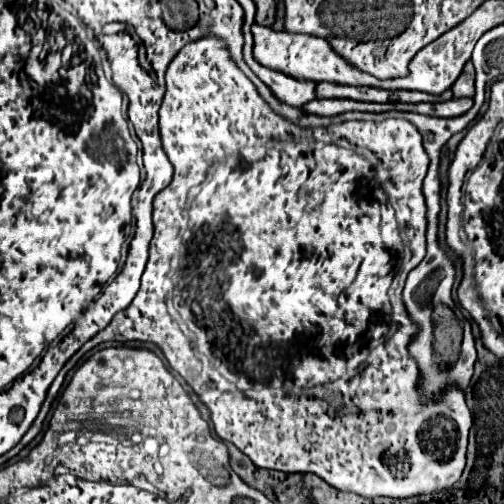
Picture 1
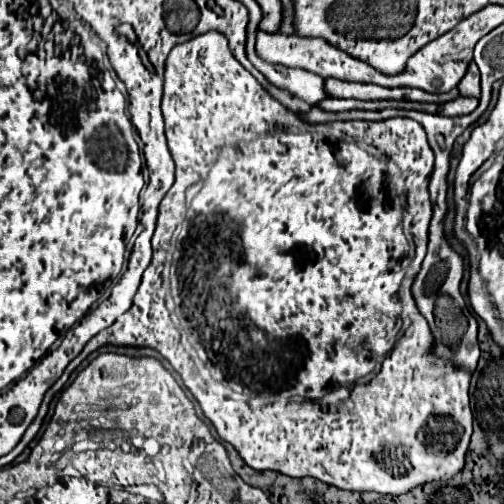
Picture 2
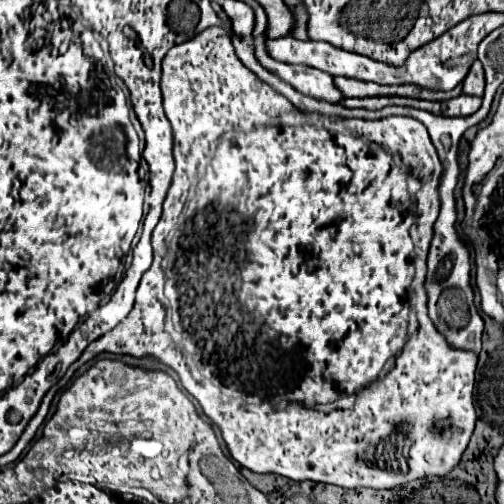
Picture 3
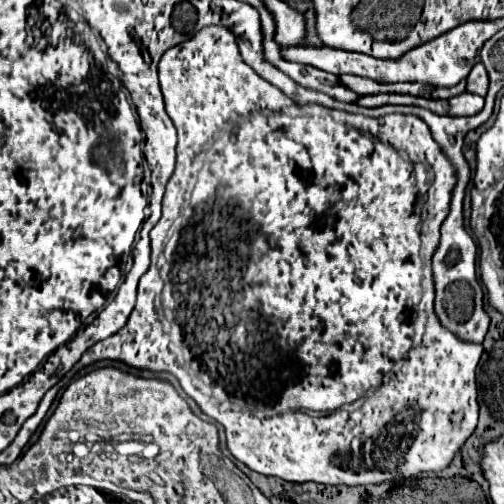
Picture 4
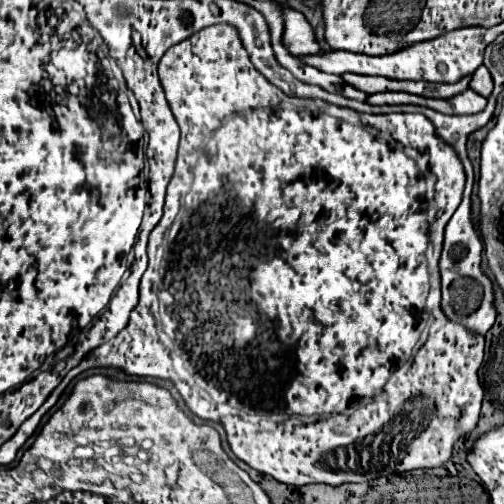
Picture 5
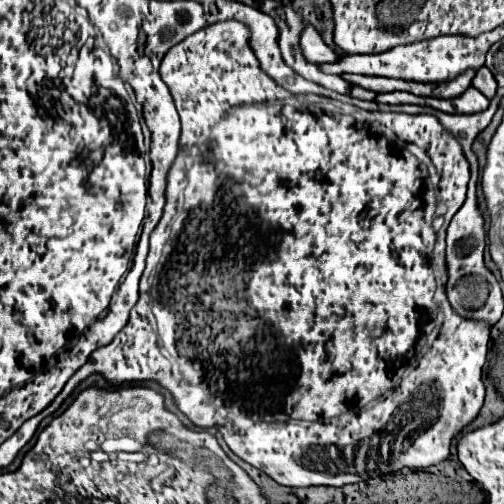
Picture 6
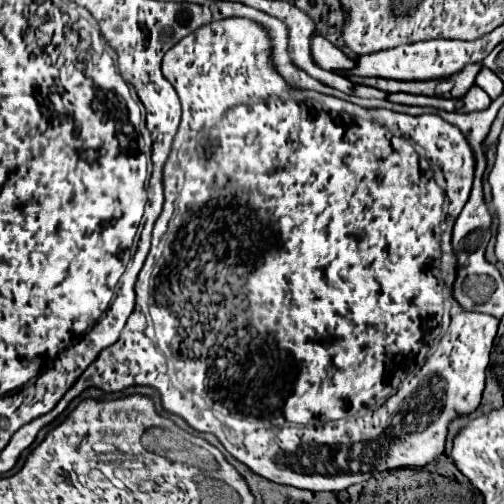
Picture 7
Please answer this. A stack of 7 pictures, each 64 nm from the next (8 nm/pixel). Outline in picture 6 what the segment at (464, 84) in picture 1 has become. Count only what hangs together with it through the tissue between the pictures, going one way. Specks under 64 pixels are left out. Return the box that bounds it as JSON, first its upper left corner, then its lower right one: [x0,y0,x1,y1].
[472,66,498,98]

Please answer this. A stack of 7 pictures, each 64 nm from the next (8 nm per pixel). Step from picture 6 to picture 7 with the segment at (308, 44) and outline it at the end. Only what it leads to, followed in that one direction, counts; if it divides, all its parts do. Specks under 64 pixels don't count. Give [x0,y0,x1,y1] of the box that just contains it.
[310,34,354,70]

